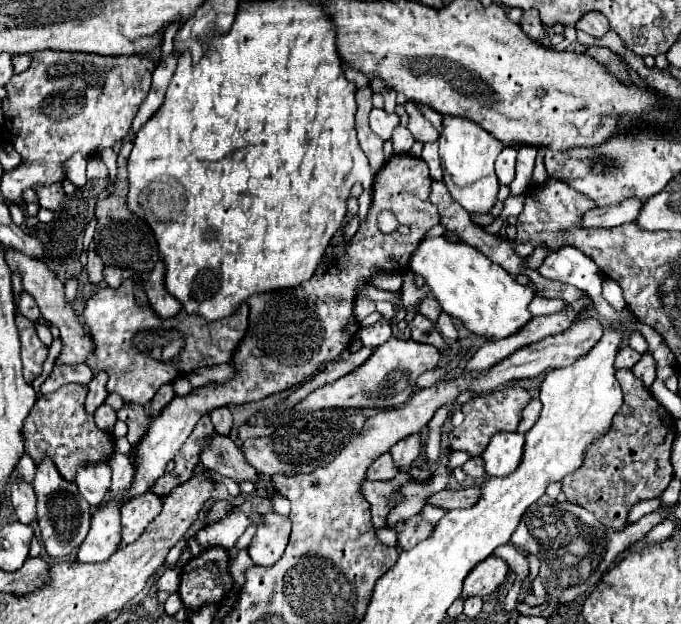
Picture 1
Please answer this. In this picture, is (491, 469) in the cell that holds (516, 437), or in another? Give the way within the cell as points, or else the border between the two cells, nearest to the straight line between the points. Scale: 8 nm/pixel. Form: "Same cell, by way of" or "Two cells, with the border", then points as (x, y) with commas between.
Same cell, by way of (506, 446), (492, 460)

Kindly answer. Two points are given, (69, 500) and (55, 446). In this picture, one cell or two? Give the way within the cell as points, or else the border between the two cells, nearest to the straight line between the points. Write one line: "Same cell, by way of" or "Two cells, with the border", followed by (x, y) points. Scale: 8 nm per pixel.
Two cells, with the border (37, 465), (41, 464), (43, 461), (45, 461), (45, 459), (50, 459), (56, 465), (56, 468), (58, 469), (60, 476), (64, 480), (75, 483)

